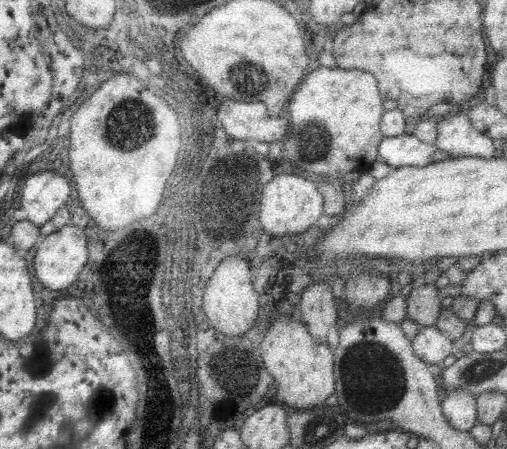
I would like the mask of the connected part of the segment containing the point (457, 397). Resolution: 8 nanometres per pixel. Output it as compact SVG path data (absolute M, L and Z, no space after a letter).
M463 388L446 395L440 406L447 423L457 431L469 431L477 422L476 398Z

